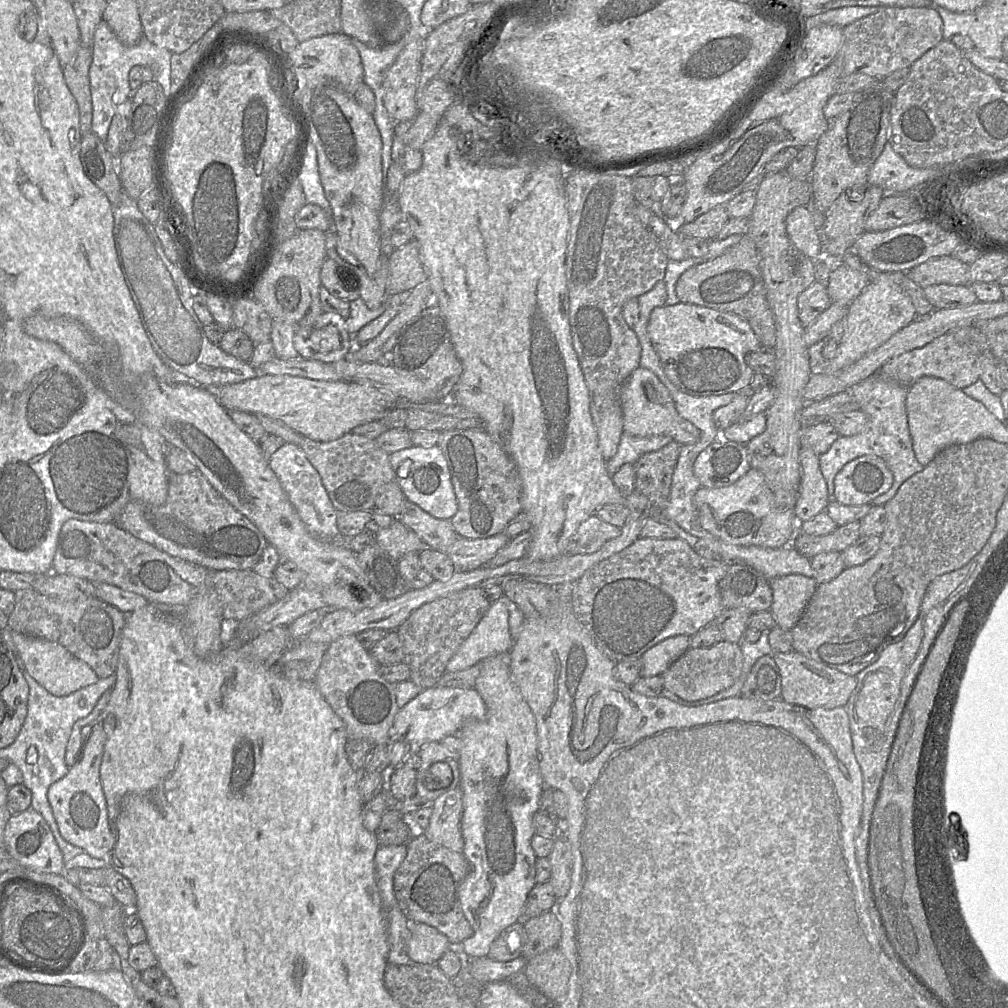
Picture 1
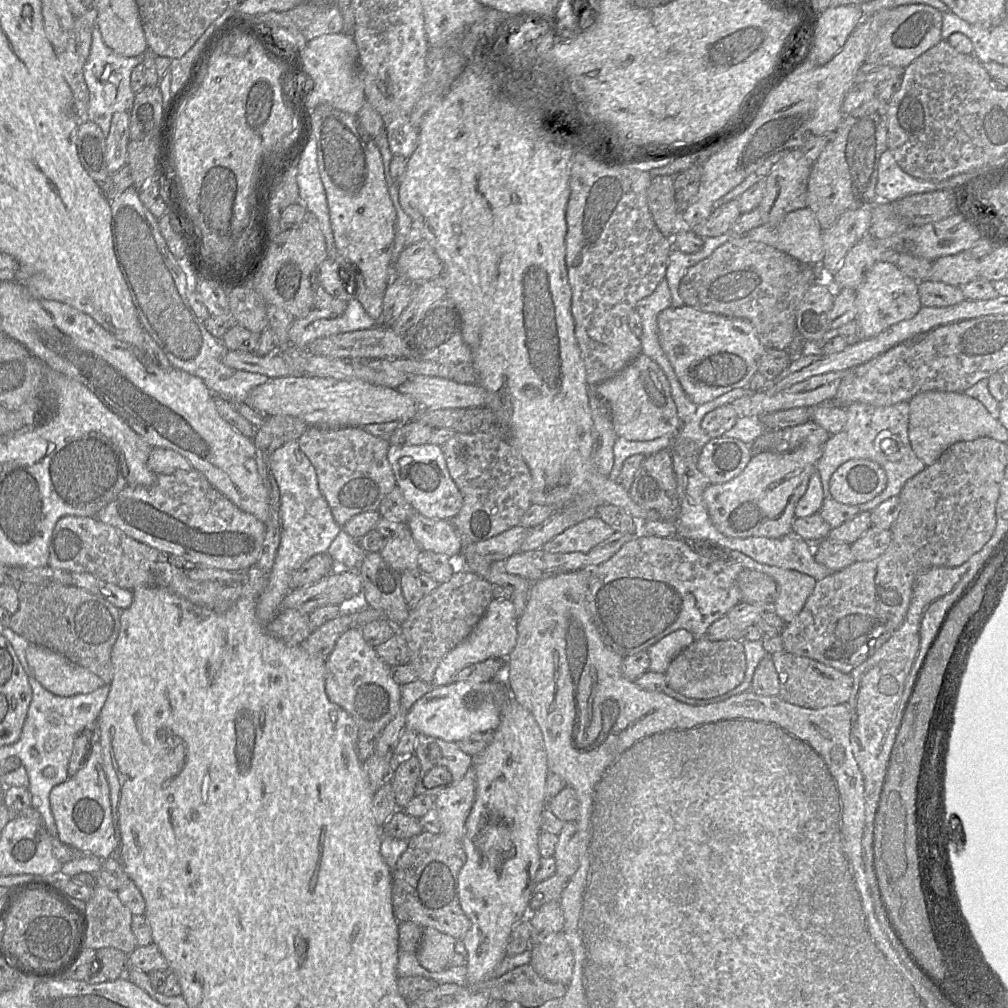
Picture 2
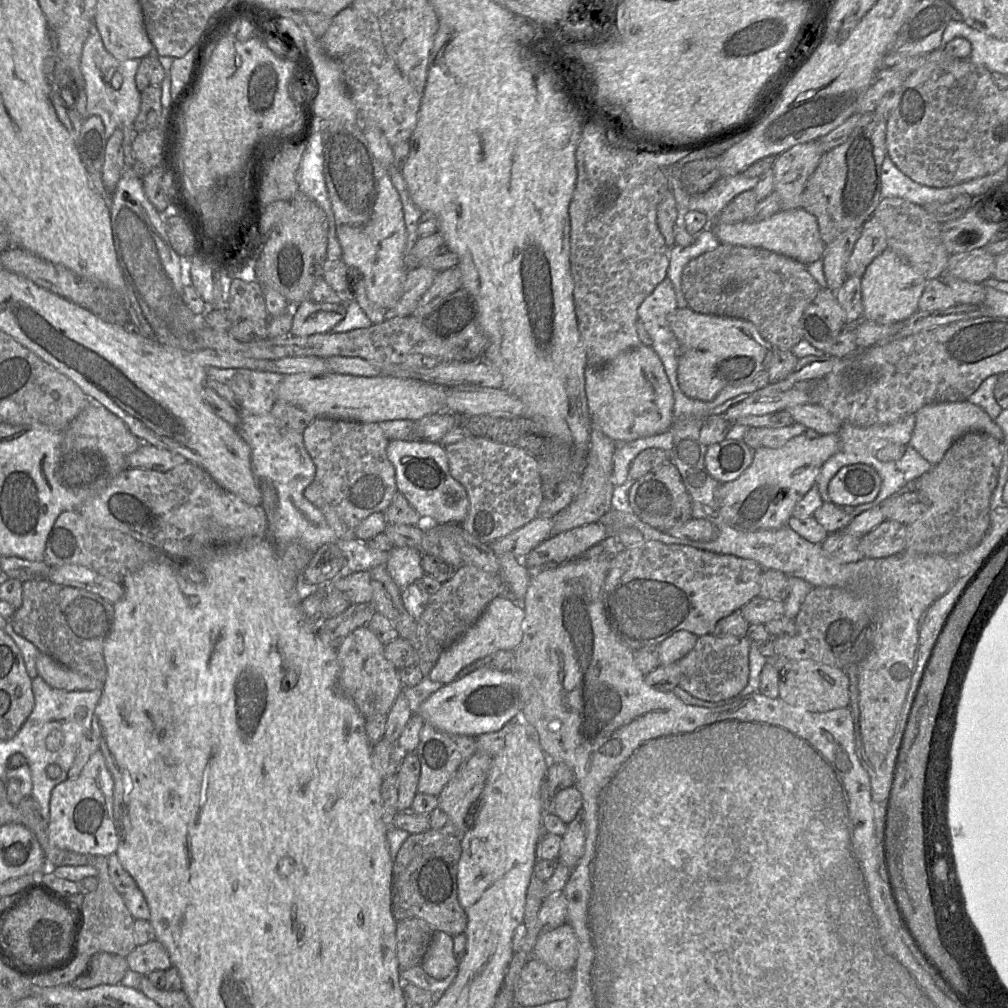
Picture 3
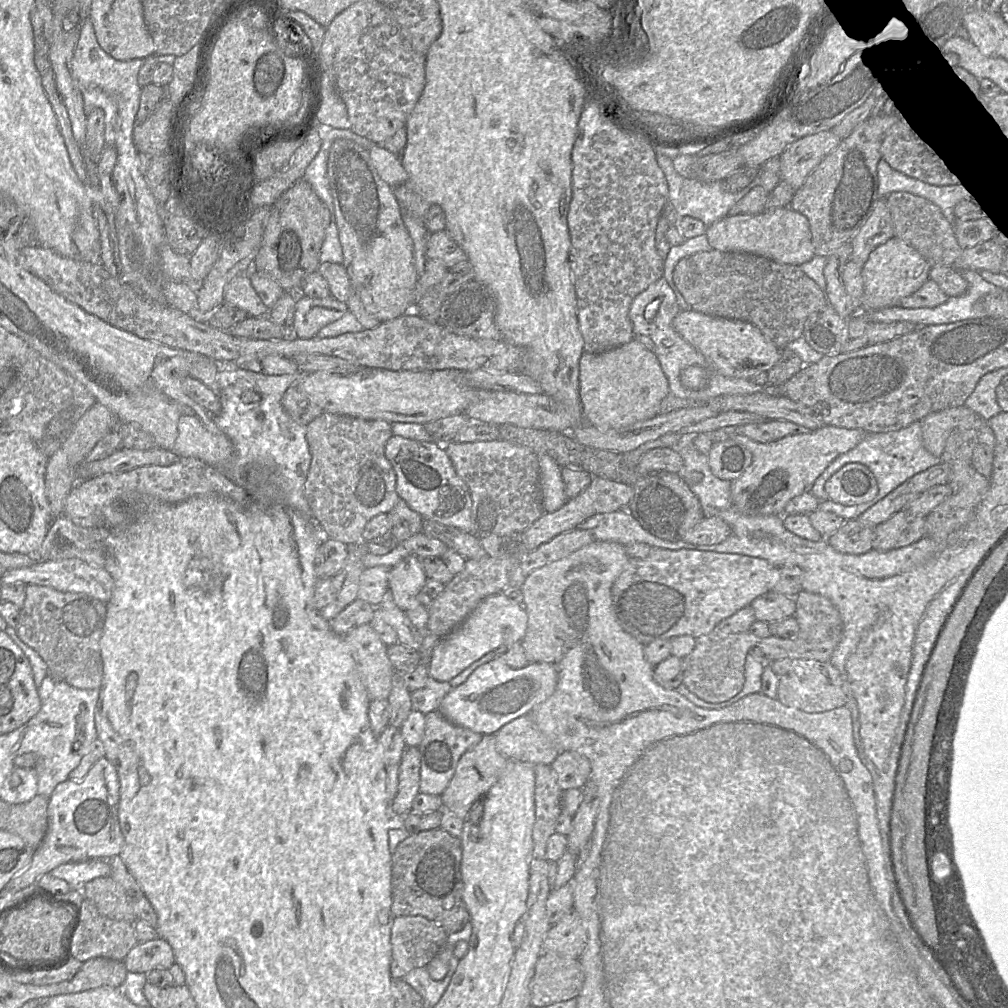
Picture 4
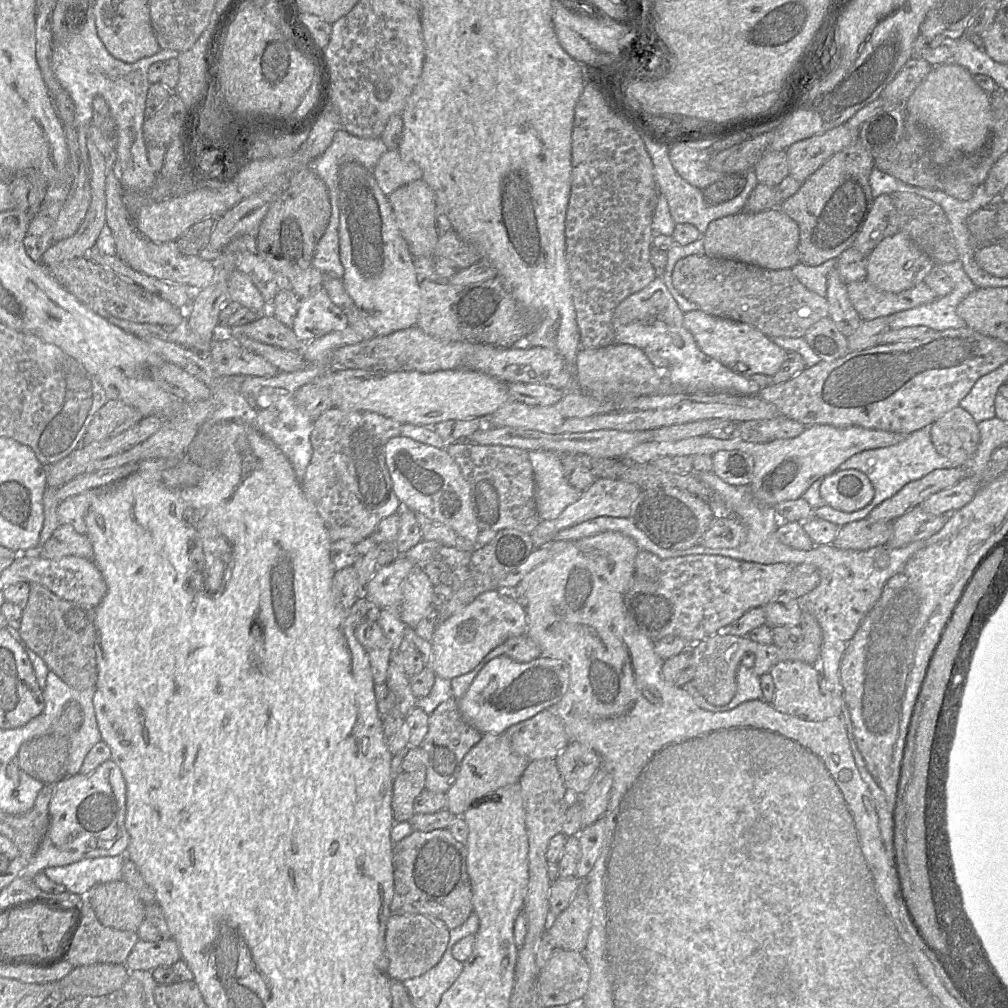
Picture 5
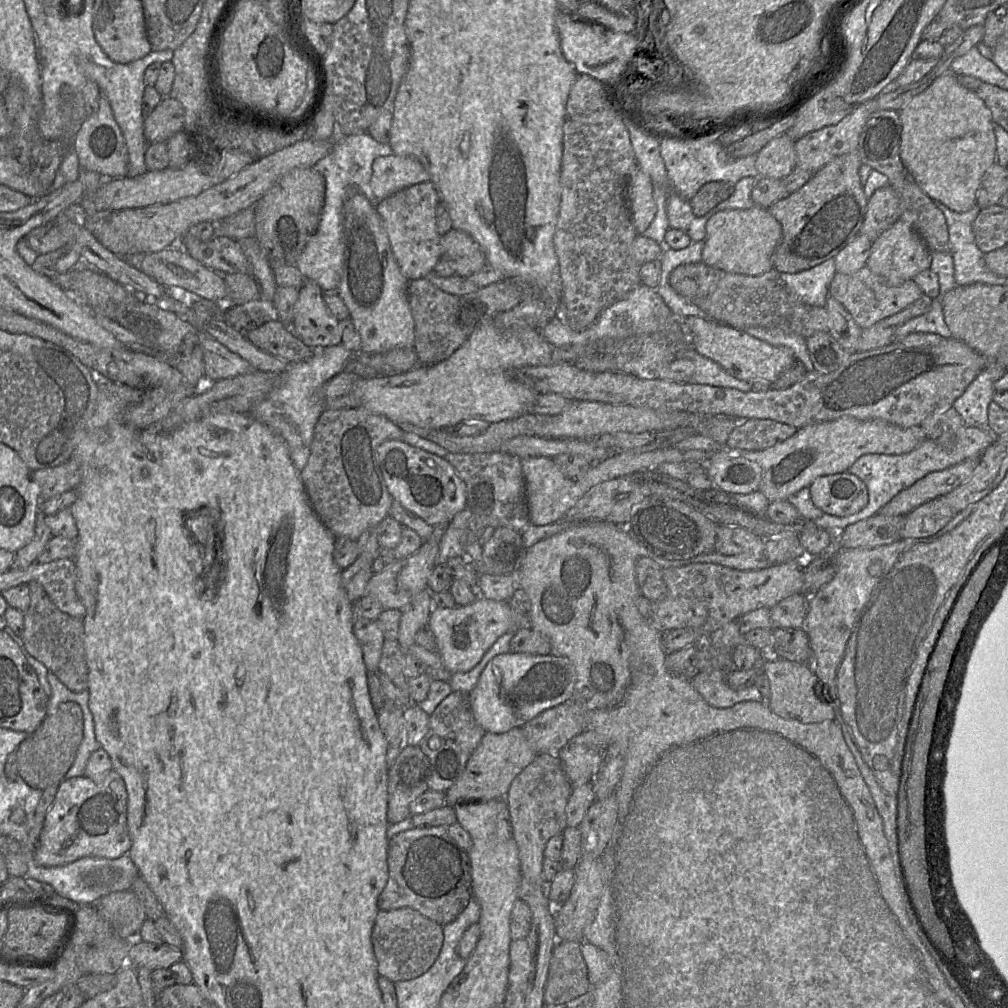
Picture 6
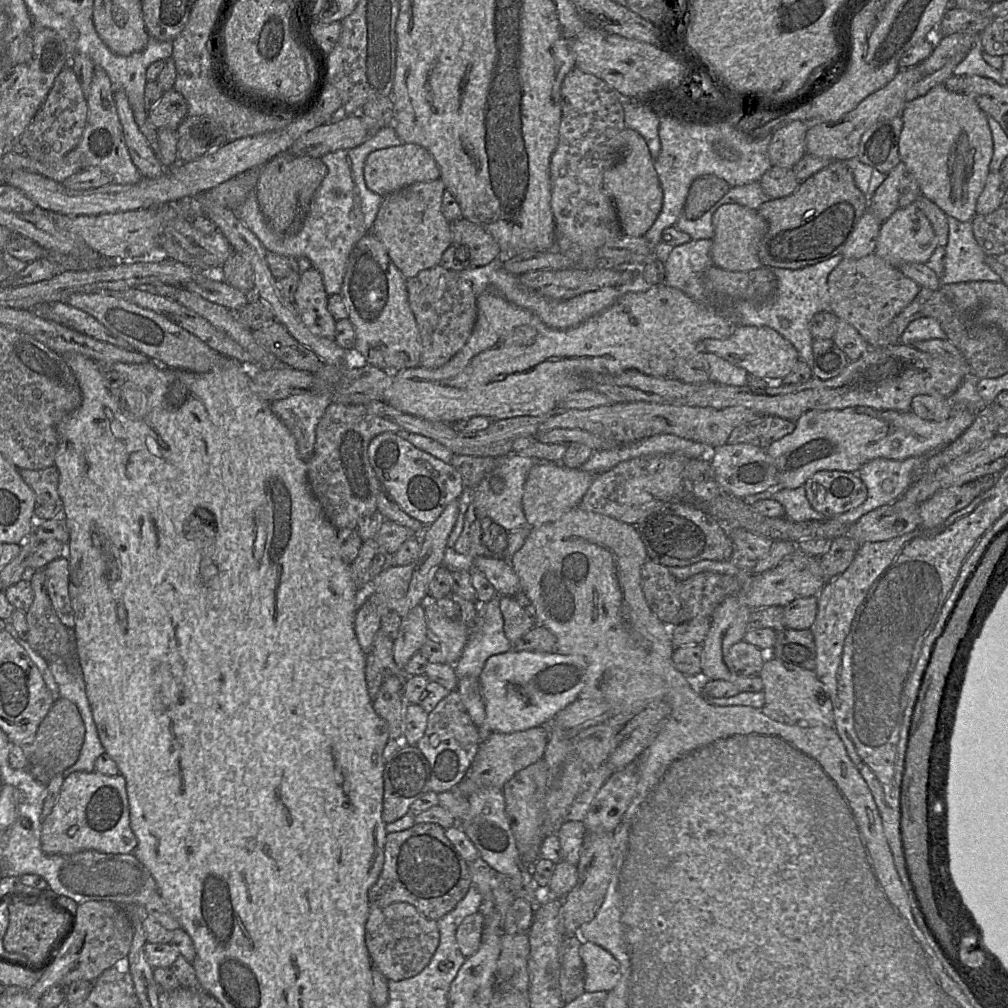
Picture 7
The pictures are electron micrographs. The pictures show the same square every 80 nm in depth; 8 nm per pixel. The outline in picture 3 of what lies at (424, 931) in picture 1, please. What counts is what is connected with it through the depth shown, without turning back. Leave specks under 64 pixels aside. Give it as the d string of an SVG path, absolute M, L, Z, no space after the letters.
M434 931L420 966L436 980L443 980L454 968L457 969L452 936L443 931Z

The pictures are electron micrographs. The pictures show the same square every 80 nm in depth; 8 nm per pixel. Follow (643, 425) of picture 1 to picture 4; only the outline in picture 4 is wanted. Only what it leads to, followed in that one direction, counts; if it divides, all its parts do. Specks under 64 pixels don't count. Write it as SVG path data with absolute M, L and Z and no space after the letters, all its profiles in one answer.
M634 338L626 344L600 353L583 352L579 360L579 391L583 420L599 430L615 431L658 415L661 402L669 395L669 385L655 353Z

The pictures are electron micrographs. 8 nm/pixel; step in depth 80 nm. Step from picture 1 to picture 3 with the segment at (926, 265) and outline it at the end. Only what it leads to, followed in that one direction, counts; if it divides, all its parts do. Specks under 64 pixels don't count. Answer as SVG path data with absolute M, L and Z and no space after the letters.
M984 248L951 254L944 275L970 283L983 283L993 277L995 257Z

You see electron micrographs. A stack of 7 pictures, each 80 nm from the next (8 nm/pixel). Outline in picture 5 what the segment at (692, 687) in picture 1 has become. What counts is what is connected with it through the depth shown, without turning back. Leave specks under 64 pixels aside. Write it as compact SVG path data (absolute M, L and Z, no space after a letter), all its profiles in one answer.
M716 633L702 641L694 643L691 658L694 665L694 677L691 680L706 701L715 706L728 704L736 693L736 674L741 658L746 652L755 651L756 642L747 636L739 637L728 633Z

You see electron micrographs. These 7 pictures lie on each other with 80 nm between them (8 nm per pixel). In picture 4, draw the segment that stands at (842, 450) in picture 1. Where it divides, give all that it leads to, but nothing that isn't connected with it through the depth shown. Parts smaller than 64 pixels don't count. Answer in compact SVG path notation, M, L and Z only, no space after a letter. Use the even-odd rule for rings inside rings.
M914 422L900 430L887 433L867 433L853 449L837 456L816 479L809 491L819 501L819 510L834 513L845 521L855 520L869 508L877 504L897 487L914 476L940 465L940 457L932 455L923 445L920 422ZM849 463L860 463L874 475L878 487L875 498L865 504L843 506L830 501L824 490L826 481L839 469Z

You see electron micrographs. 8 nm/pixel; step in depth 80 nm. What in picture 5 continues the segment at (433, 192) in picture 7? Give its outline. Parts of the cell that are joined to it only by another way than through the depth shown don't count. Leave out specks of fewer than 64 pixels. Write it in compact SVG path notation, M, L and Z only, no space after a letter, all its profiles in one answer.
M417 180L397 188L387 197L398 228L406 240L412 256L434 257L439 235L435 227L436 200L432 189L423 180Z

